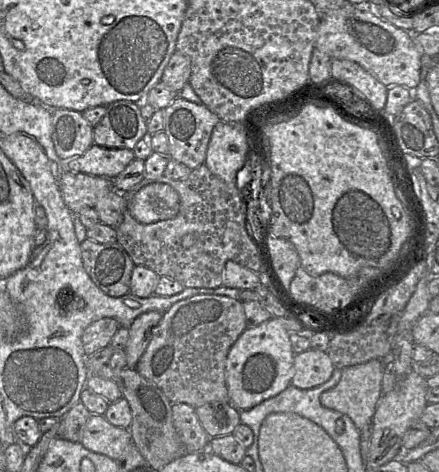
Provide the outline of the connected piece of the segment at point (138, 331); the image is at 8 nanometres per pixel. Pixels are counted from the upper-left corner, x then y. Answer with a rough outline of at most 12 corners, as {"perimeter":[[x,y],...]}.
{"perimeter":[[145,312],[129,326],[127,367],[135,368],[164,312]]}

